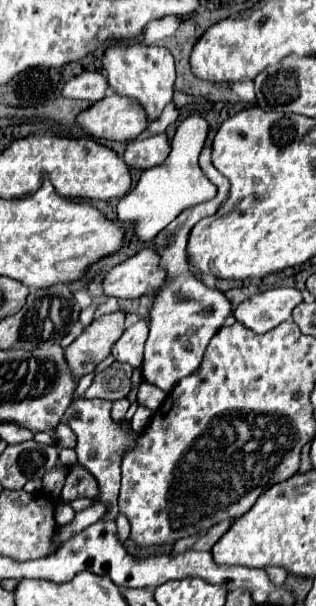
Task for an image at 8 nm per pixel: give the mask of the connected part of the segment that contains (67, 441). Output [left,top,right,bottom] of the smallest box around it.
[52,423,76,449]

